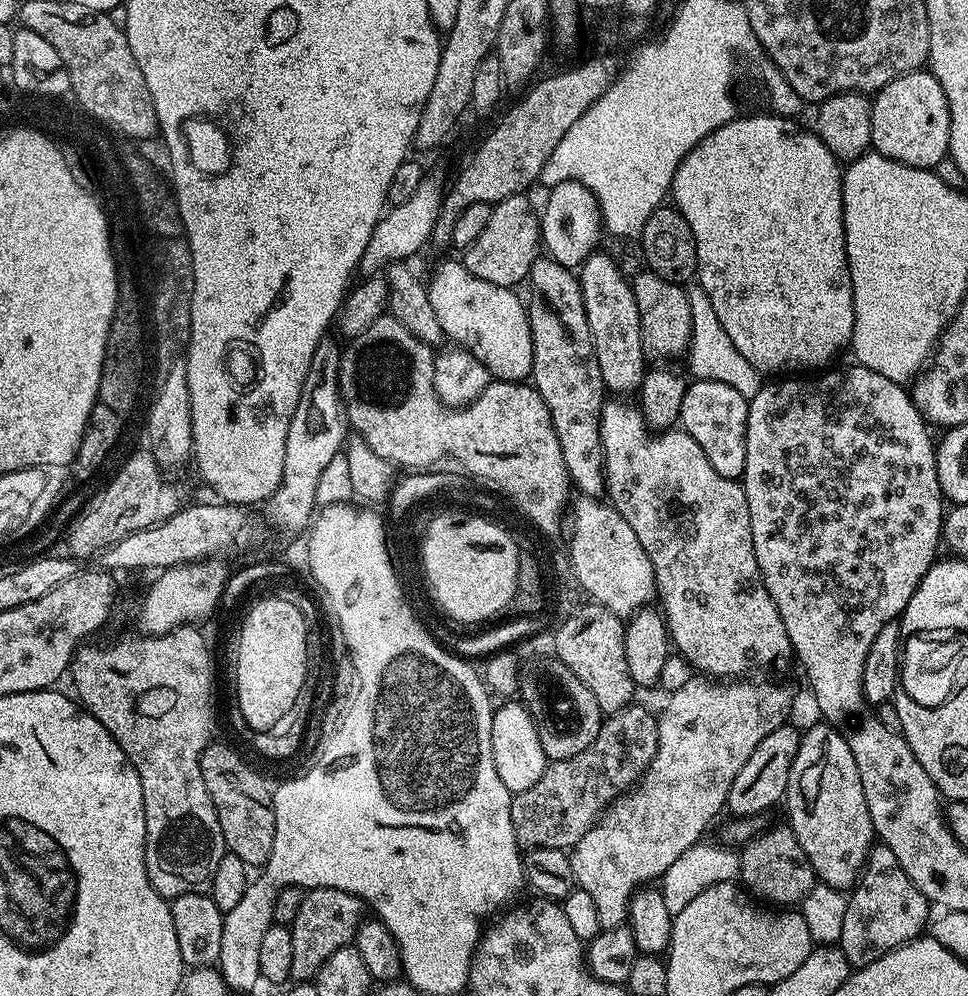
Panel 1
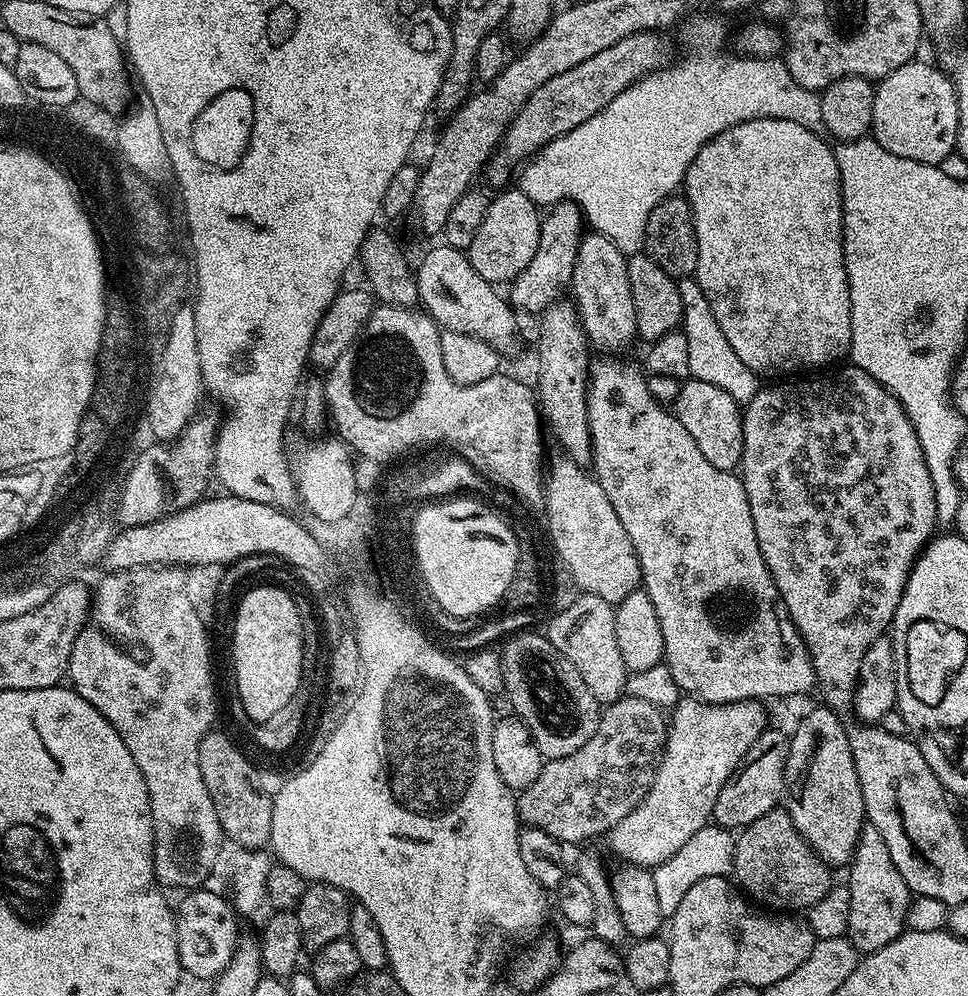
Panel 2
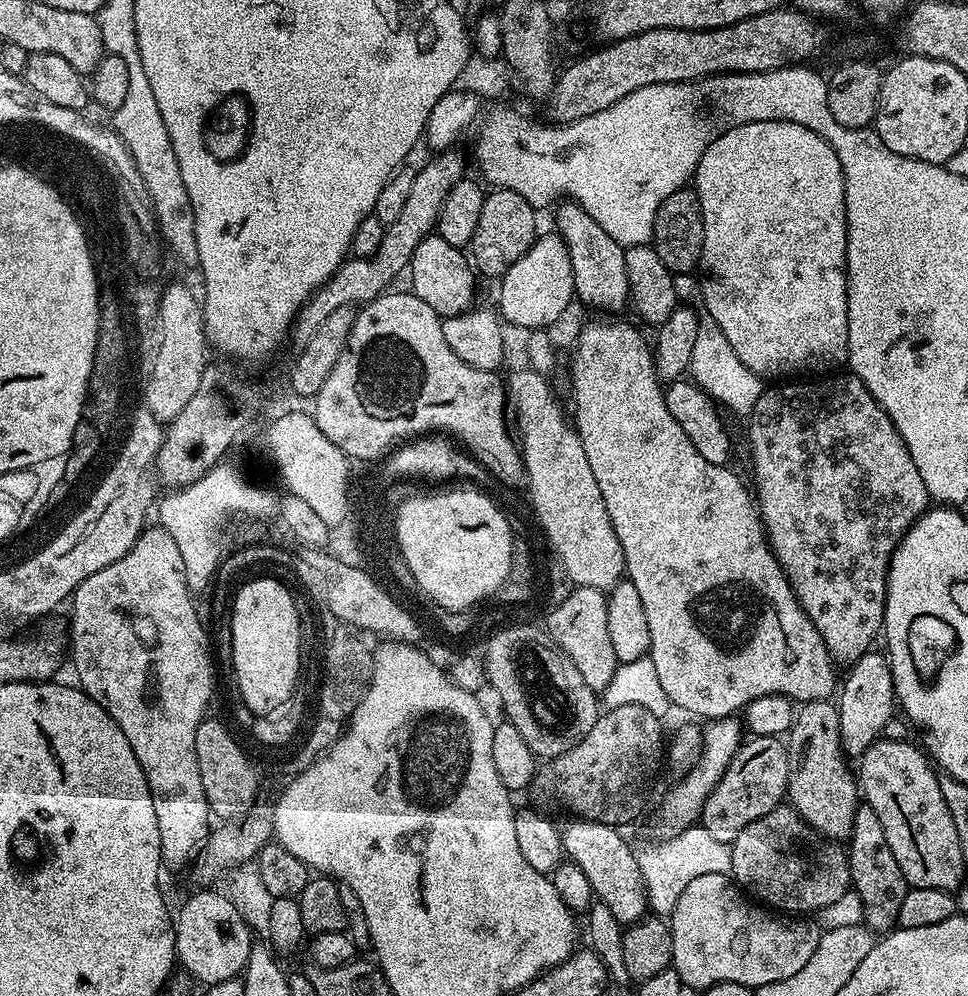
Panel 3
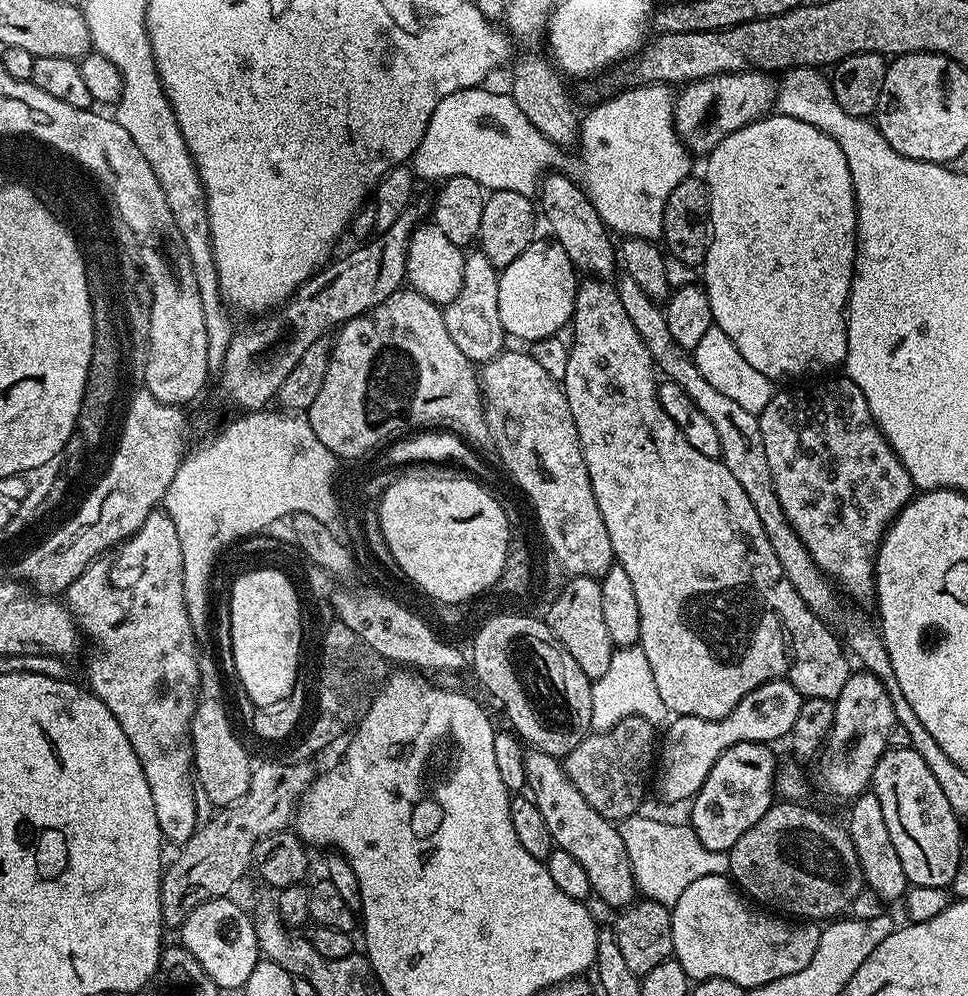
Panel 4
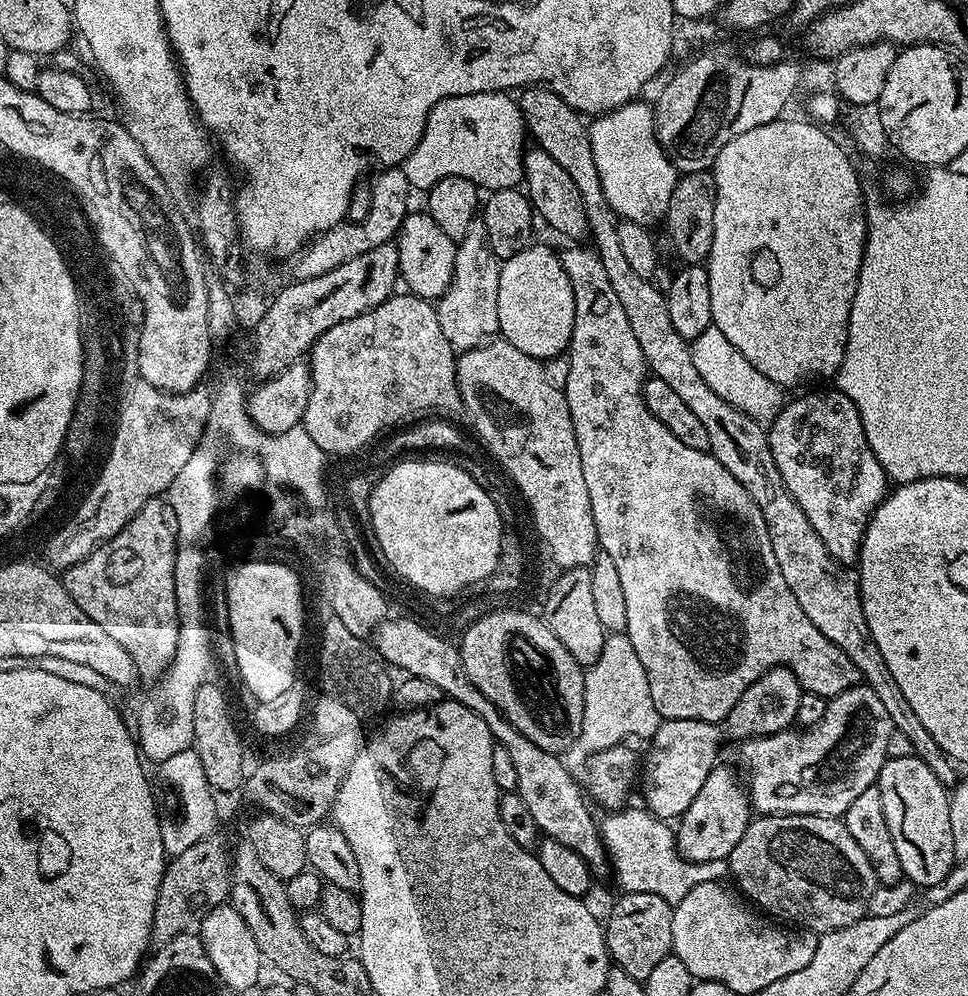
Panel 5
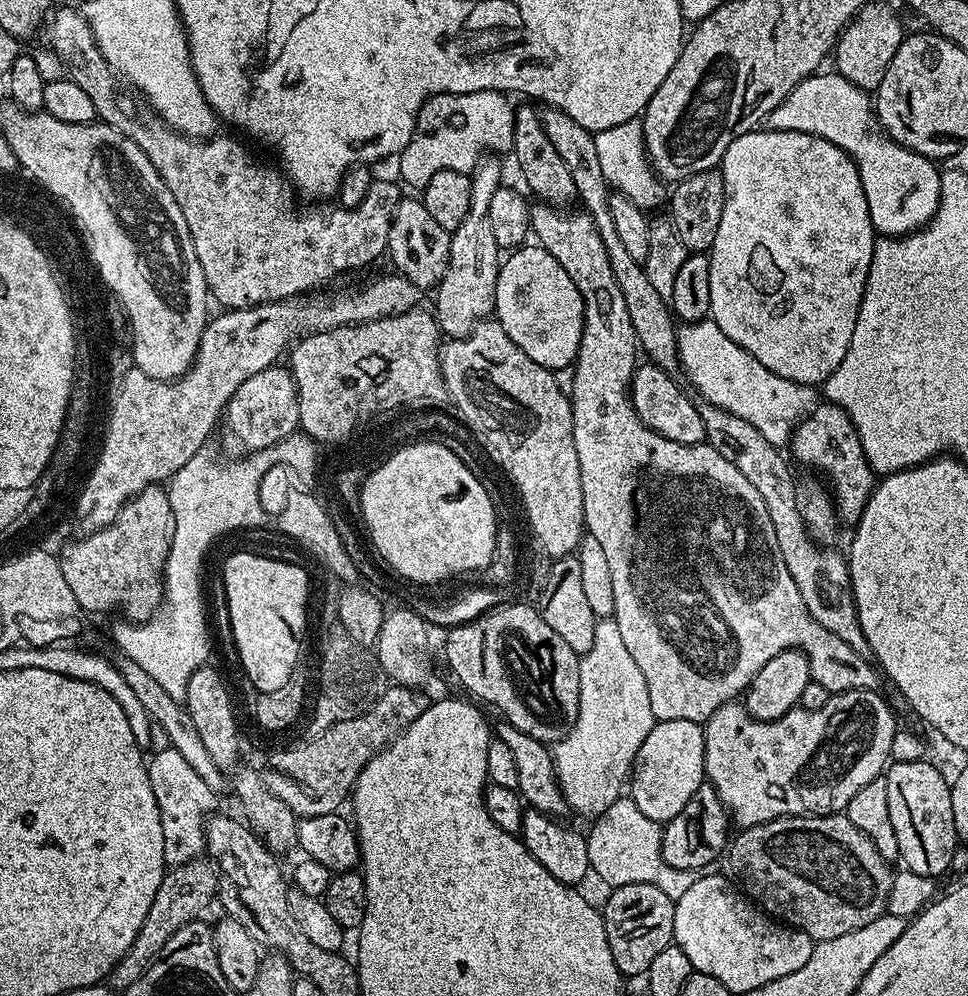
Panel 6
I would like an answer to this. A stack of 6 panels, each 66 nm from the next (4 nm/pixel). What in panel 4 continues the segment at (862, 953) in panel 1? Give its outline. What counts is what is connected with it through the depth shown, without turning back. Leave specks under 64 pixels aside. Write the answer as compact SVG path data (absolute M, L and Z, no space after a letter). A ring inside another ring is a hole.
M871 790L861 792L851 801L851 804L852 809L848 812L846 827L848 837L852 839L854 854L858 854L858 866L864 875L867 891L881 902L896 899L899 901L910 885L906 878L906 870L902 870L898 850L894 850L894 842L890 842L890 829L886 827L882 806L878 806L878 798Z

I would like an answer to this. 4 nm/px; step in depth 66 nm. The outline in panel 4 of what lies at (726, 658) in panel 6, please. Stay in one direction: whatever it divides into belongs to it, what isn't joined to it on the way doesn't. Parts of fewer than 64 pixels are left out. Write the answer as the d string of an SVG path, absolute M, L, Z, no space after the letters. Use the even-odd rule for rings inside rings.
M584 278L577 283L576 307L572 309L572 318L570 321L570 332L572 328L572 349L569 350L568 357L564 360L564 380L562 376L562 387L566 394L566 402L570 402L570 414L574 414L574 426L578 426L578 438L582 446L582 458L586 458L586 470L590 474L590 486L594 490L594 498L598 502L598 510L602 514L602 522L606 522L606 534L610 534L612 555L615 563L620 564L622 570L626 570L626 575L630 578L631 585L634 586L634 598L638 602L638 622L640 623L640 643L638 646L646 654L646 662L650 662L650 671L654 673L654 686L658 686L659 697L662 698L662 702L668 707L669 713L675 714L676 716L706 718L707 720L721 720L726 714L730 714L730 710L734 710L734 706L738 706L738 702L742 702L742 698L746 698L746 694L750 694L750 690L754 690L771 680L785 680L786 682L790 682L790 686L794 686L794 690L798 690L801 697L804 698L813 696L814 698L835 701L836 697L842 694L842 686L846 686L848 677L854 671L853 665L850 663L849 653L846 651L840 637L836 635L835 631L829 625L825 624L820 617L814 615L806 606L806 602L802 602L798 590L794 590L794 586L790 586L790 578L784 576L782 562L778 562L778 554L774 550L774 546L770 546L770 538L766 538L766 530L762 526L762 518L758 518L758 510L754 510L750 498L746 498L746 490L742 490L742 486L738 486L738 478L734 478L734 474L730 474L730 470L726 470L723 460L714 456L707 456L706 454L698 454L698 450L694 450L694 446L690 446L690 442L686 442L682 430L678 430L678 426L674 426L674 418L670 418L670 414L666 414L666 410L662 410L660 399L656 393L658 379L656 380L657 373L654 371L654 361L650 350L646 350L646 342L642 342L638 330L634 330L634 322L630 322L629 316L626 315L626 310L622 306L620 296L616 293L615 287L612 287L610 284L608 286L608 283L609 281L604 278Z

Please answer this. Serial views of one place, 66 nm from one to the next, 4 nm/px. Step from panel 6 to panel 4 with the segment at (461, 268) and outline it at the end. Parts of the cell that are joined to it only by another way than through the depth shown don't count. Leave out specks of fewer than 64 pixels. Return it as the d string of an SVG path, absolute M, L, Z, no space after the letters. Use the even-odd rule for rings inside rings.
M472 250L464 257L462 270L462 290L458 290L458 298L443 305L444 321L450 338L466 354L473 365L483 366L488 361L505 351L506 333L502 326L502 318L498 318L498 286L500 277L498 270L479 250Z

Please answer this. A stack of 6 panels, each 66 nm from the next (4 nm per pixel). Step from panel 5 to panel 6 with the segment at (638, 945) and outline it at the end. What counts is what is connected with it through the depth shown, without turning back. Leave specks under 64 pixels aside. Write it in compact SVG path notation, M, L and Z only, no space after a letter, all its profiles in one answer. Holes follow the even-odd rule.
M622 885L608 893L604 908L602 904L602 915L606 938L610 942L610 954L614 954L614 962L625 977L643 977L650 962L654 962L654 957L673 943L676 902L658 890L657 886L650 885Z

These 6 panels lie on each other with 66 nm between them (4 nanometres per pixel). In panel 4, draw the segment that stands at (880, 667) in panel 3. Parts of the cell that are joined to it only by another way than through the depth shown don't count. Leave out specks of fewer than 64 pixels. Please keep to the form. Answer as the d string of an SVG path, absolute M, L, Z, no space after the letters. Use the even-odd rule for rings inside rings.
M863 670L853 671L834 703L834 724L818 756L820 784L832 796L855 798L871 785L874 766L888 748L888 735L896 725L896 715L882 682Z

